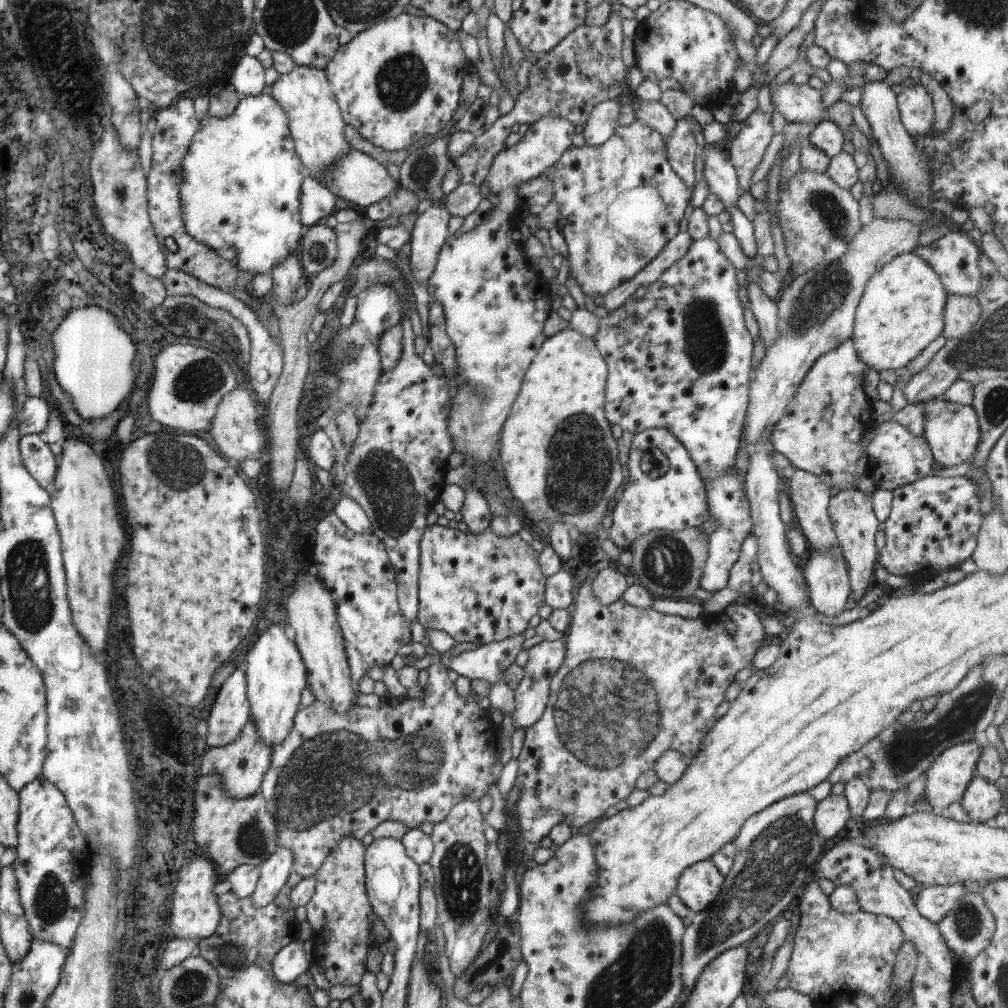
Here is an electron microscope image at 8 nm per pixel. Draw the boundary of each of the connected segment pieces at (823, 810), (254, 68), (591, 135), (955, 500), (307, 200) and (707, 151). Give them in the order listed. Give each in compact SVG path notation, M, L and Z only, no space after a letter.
M831 793L817 802L814 815L815 831L823 841L832 840L846 826L849 818L851 814L846 797L843 794Z
M242 56L236 70L232 72L230 87L234 88L241 98L261 94L266 87L265 71L256 57Z
M604 101L592 109L583 126L586 145L602 146L614 134L615 128L618 127L617 120L623 104L617 101Z
M932 474L895 488L893 495L883 530L886 543L879 552L878 565L890 574L923 583L943 570L959 568L973 555L983 516L978 486L972 479Z
M307 175L302 182L299 198L301 223L311 227L324 222L334 214L336 199L337 196L328 190L328 186Z
M706 144L700 152L704 161L704 178L710 192L714 193L728 208L736 205L739 180L730 159L722 153L723 148Z

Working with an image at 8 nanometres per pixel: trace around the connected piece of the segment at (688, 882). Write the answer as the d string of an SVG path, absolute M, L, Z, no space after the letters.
M712 859L698 861L679 876L676 894L694 914L699 913L716 900L724 879Z

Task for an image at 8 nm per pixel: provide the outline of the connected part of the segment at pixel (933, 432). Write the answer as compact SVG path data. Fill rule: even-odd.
M930 399L924 404L924 432L935 461L942 467L950 468L962 462L971 462L980 442L980 427L974 407L960 403L937 399Z

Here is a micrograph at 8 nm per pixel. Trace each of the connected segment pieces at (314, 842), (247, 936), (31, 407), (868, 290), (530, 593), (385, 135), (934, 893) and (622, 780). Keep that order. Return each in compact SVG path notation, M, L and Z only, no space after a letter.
M432 663L427 671L428 681L422 689L423 696L417 699L407 697L394 706L389 701L382 708L356 704L345 715L339 715L315 700L310 706L299 709L292 730L282 744L273 748L270 766L259 790L266 802L274 800L278 774L304 744L304 736L348 730L362 736L370 748L377 750L370 762L376 766L378 782L363 807L354 812L342 811L308 830L279 825L275 841L278 847L288 847L292 852L292 872L300 874L303 879L315 876L325 858L344 837L361 841L363 835L382 821L403 822L410 829L420 827L422 822L438 824L455 804L466 799L478 801L487 794L490 786L497 784L499 778L492 775L492 768L500 763L495 731L497 719L488 710L480 708L471 695L463 697L458 694L455 684L448 679L447 667Z
M220 879L216 883L215 895L221 912L219 925L214 934L198 942L196 954L216 969L220 979L230 978L236 971L249 964L259 967L262 962L271 964L273 956L294 940L296 930L291 930L292 924L287 920L287 912L292 912L293 908L287 897L288 890L282 890L268 906L259 909L254 908L251 896L243 899L234 896L230 883L225 879Z
M28 397L18 410L20 436L39 435L48 424L51 410L44 397Z
M912 252L892 259L870 277L856 309L851 339L859 359L876 372L907 366L928 344L943 334L943 312L948 295L937 272L922 257Z
M438 524L427 526L424 530L420 543L420 568L419 568L419 603L417 619L425 630L444 631L448 633L457 643L476 642L476 644L488 644L491 642L503 641L518 635L528 629L528 622L535 614L538 614L540 607L545 604L545 580L547 579L540 570L538 562L539 552L535 551L520 535L514 534L510 537L500 537L488 527L484 532L475 535L474 533L463 532L450 527L441 527Z
M402 12L394 18L378 21L376 24L370 26L370 28L357 34L352 38L352 41L348 42L345 46L340 45L336 55L328 62L325 72L328 82L330 82L332 93L336 96L340 112L342 112L342 118L346 120L347 125L351 125L352 128L355 128L356 132L359 132L373 145L385 151L394 152L407 149L411 144L422 140L422 138L426 138L426 136L438 134L438 132L450 122L450 119L454 116L460 104L462 83L464 76L470 71L470 67L471 63L467 60L455 32L452 32L445 24L438 22L435 18L429 17L428 15L414 16Z
M962 883L934 885L919 892L915 905L926 920L938 924L967 892Z
M585 580L580 586L574 611L572 612L571 623L564 636L565 659L556 674L550 679L549 699L542 716L531 727L525 731L525 739L521 753L518 757L518 768L515 786L520 788L521 796L516 801L518 836L514 849L520 850L520 864L526 869L534 866L533 860L539 842L556 826L564 823L570 828L581 830L592 827L598 818L604 818L604 812L609 806L614 806L620 800L627 800L628 795L634 790L637 778L647 770L653 769L655 762L662 756L664 751L672 749L683 754L686 760L690 761L699 752L699 748L706 733L717 721L714 718L716 708L724 701L726 689L736 678L736 674L743 668L751 668L754 655L761 647L764 640L765 628L761 621L761 615L748 608L746 604L729 604L723 612L735 623L735 631L728 632L724 624L717 616L702 616L695 619L685 619L678 615L665 615L652 608L641 609L628 604L620 599L611 605L603 605L594 598L591 589L592 580Z

